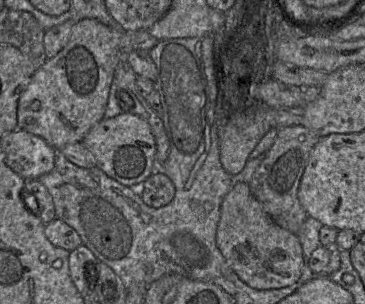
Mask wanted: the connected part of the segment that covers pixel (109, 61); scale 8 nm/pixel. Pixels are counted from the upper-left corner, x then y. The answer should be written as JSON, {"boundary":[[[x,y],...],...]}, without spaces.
{"boundary":[[[78,18],[68,43],[38,68],[18,102],[18,128],[44,139],[54,149],[82,142],[102,119],[116,69],[136,50],[150,51],[159,40],[148,30],[128,31],[92,18]]]}

